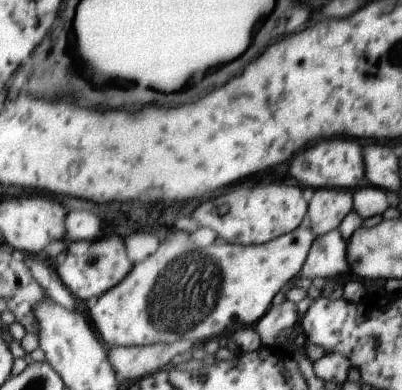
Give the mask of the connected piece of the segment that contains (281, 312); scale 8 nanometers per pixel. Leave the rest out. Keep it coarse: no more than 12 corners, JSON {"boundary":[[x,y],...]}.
{"boundary":[[279,299],[254,328],[275,347],[278,334],[297,330],[296,303]]}

